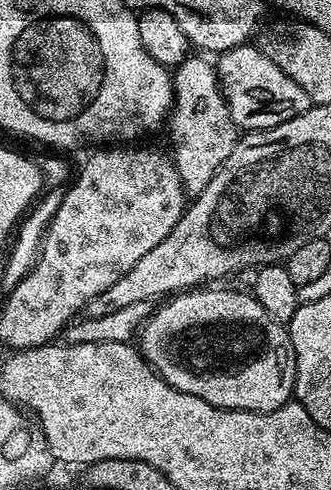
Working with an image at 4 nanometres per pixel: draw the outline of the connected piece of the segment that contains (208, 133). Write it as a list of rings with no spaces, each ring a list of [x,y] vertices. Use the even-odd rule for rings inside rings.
[[[191,55],[173,69],[175,97],[171,100],[169,114],[170,152],[173,154],[175,170],[183,184],[183,191],[188,195],[198,195],[205,191],[205,187],[209,187],[209,179],[213,179],[221,163],[229,159],[229,154],[233,152],[233,147],[241,136],[241,130],[233,123],[229,107],[219,90],[216,66],[212,62],[210,65],[206,60],[210,61],[203,55]]]

